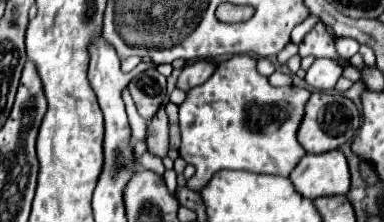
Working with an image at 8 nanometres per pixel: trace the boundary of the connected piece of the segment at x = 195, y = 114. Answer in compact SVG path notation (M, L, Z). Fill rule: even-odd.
M233 55L221 61L207 83L187 91L185 101L179 105L179 125L183 137L179 155L197 169L197 173L187 181L187 187L199 191L211 179L211 175L221 169L245 169L251 173L289 177L289 171L293 171L301 155L305 155L305 151L301 151L301 145L297 143L297 123L301 121L309 95L311 93L301 87L269 85L267 77L257 71L257 59L253 59L251 55Z

